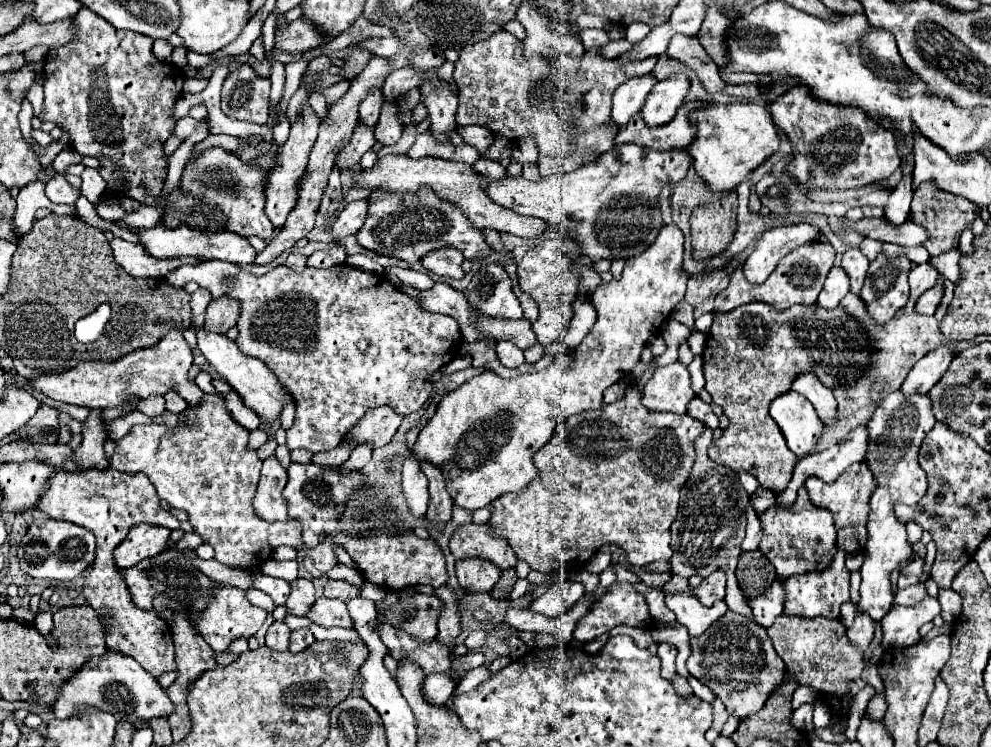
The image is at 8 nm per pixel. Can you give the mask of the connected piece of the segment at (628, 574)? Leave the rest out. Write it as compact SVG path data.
M611 563L614 572L616 572L616 582L608 586L608 592L598 598L594 602L594 606L588 610L588 614L584 618L578 620L576 630L574 630L574 638L578 642L590 642L596 636L610 632L614 626L624 624L624 626L638 626L638 628L650 628L652 626L652 618L648 612L648 604L644 600L644 594L637 592L631 581L638 581L637 576L630 570L621 567L618 564Z

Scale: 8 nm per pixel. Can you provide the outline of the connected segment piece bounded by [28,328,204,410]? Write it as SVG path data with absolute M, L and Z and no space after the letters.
M172 328L162 342L154 348L134 350L118 362L80 362L74 370L66 374L46 374L46 378L38 378L38 382L30 382L28 386L36 396L50 398L54 402L66 402L86 408L116 408L126 398L150 398L164 396L168 390L176 390L190 406L198 406L202 402L204 392L196 386L194 380L188 378L188 368L192 366L192 350L186 344L182 332Z

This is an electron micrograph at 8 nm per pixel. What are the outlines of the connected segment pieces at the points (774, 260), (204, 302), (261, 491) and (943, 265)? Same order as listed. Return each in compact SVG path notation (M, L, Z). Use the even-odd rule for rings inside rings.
M794 224L794 226L778 226L768 232L756 242L754 252L746 258L742 272L748 282L762 284L772 274L780 258L784 258L796 246L806 242L818 240L818 228L810 224Z
M198 288L192 294L192 300L190 300L190 308L192 308L192 314L194 314L194 324L192 326L196 326L196 328L204 326L204 312L206 312L210 302L212 302L212 294L206 288Z
M276 458L264 460L258 490L252 500L252 506L254 506L254 512L258 514L258 518L262 518L266 522L288 520L286 504L282 498L282 490L286 486L286 480L288 480L286 470L280 466L280 462Z
M944 252L930 260L930 264L938 270L938 274L950 282L958 282L962 278L960 274L960 252Z

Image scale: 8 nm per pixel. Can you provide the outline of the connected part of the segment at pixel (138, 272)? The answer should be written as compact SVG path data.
M114 238L110 242L114 260L118 266L122 266L130 276L146 276L146 278L160 278L166 276L168 272L176 270L182 264L198 264L202 262L200 258L176 258L176 260L160 260L152 258L146 254L144 246L140 244L130 244L120 238Z

